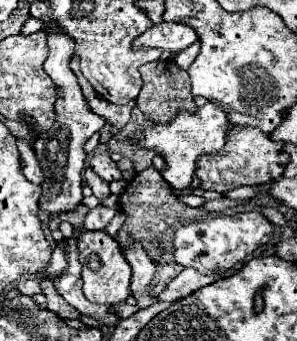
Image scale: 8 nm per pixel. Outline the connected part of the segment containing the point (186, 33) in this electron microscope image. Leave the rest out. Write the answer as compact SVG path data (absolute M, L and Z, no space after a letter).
M161 22L133 42L133 48L159 48L159 50L169 50L169 52L181 52L199 38L195 36L195 30L183 24L173 24L173 22Z

